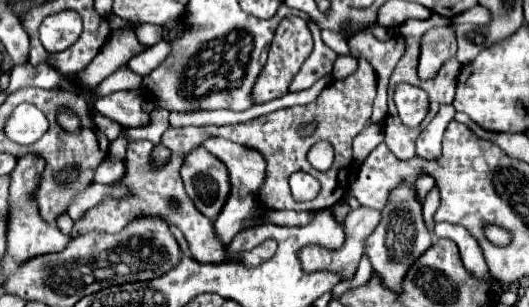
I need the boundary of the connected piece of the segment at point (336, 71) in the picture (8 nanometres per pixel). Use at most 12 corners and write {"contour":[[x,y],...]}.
{"contour":[[351,55],[337,57],[333,65],[335,79],[347,79],[357,71],[357,59]]}

